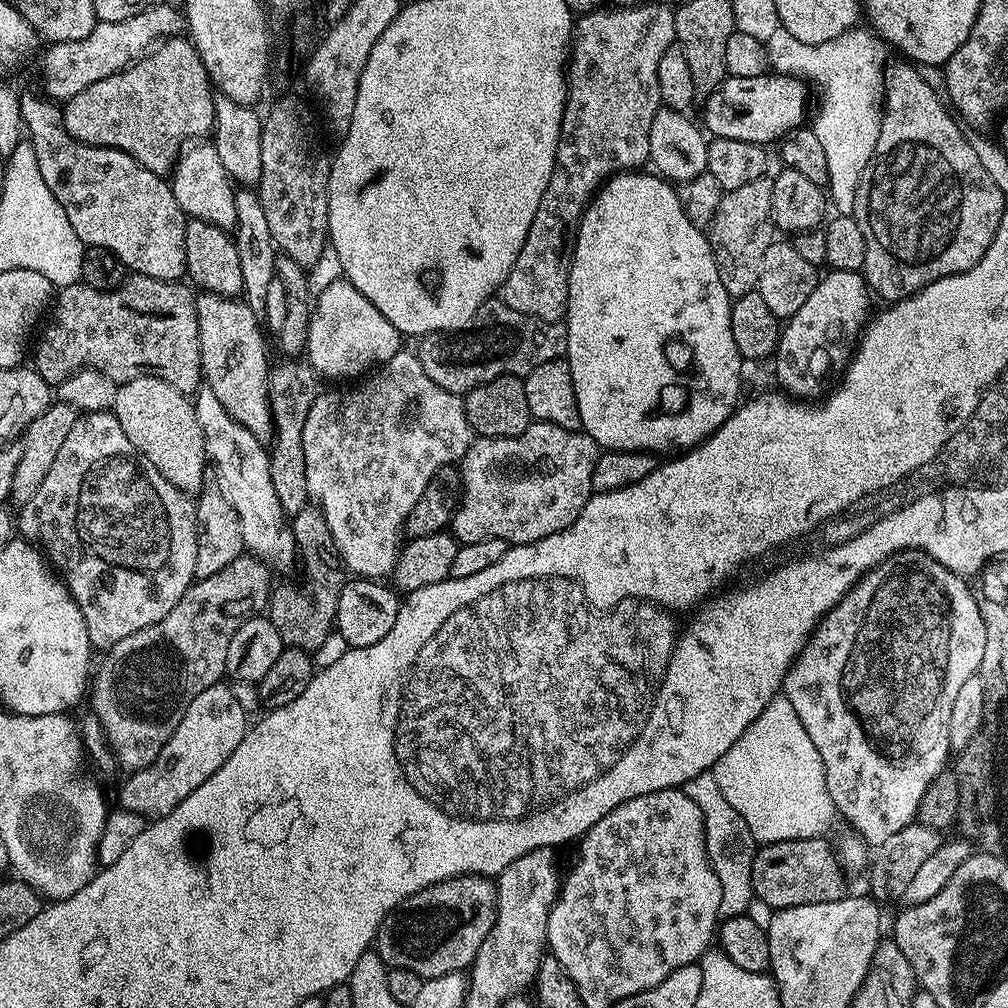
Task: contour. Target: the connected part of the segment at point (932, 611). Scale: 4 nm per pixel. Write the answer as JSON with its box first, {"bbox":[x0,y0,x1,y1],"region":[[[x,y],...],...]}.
{"bbox":[782,550,986,846],"region":[[[901,550],[895,556],[882,561],[878,567],[871,568],[848,593],[824,615],[820,625],[813,632],[808,643],[804,645],[800,655],[790,666],[784,679],[782,694],[794,706],[794,714],[806,726],[806,734],[810,734],[810,742],[814,742],[818,750],[818,758],[822,758],[822,766],[826,770],[826,790],[830,790],[830,798],[834,802],[837,813],[849,824],[855,835],[864,839],[869,846],[878,846],[886,842],[886,838],[898,834],[907,824],[916,820],[916,811],[922,802],[922,794],[938,778],[938,774],[949,767],[950,757],[950,713],[954,707],[954,697],[964,685],[982,659],[982,650],[986,650],[986,622],[982,622],[980,607],[976,601],[975,591],[968,588],[969,581],[954,574],[942,562],[919,550]]]}

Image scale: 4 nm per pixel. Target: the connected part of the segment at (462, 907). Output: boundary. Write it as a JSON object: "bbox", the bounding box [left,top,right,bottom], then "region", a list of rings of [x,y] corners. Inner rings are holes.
{"bbox":[374,876,495,981],"region":[[[455,876],[434,886],[426,886],[403,900],[382,922],[374,941],[374,950],[389,969],[413,971],[423,981],[442,978],[442,974],[464,972],[471,965],[478,954],[478,946],[482,946],[486,934],[490,934],[495,917],[495,883],[487,876]]]}

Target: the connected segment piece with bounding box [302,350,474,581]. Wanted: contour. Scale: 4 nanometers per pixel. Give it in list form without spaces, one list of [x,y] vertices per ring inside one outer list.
[[[401,350],[397,352],[384,364],[379,365],[367,378],[361,379],[351,386],[353,388],[348,388],[345,392],[321,391],[317,395],[314,406],[310,406],[310,414],[306,414],[306,427],[302,429],[302,454],[306,458],[306,486],[315,507],[324,513],[326,526],[330,526],[330,534],[334,538],[334,546],[340,552],[343,567],[353,577],[383,581],[385,578],[391,577],[394,566],[398,562],[402,551],[400,536],[405,535],[404,524],[408,520],[408,515],[414,510],[414,506],[422,499],[422,490],[426,490],[430,478],[434,478],[434,474],[439,468],[447,464],[455,465],[463,458],[466,450],[472,445],[474,433],[466,418],[463,399],[457,393],[442,390],[442,386],[435,384],[430,378],[430,374],[426,374],[426,370],[422,370],[422,362],[415,351]]]

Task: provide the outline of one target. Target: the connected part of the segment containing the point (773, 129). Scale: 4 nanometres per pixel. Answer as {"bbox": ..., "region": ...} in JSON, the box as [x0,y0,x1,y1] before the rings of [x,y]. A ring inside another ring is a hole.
{"bbox":[702,74,805,146],"region":[[[765,74],[754,78],[728,76],[704,101],[702,124],[712,134],[735,134],[742,142],[754,142],[761,146],[779,141],[793,128],[799,128],[804,120],[805,81],[795,76]]]}

